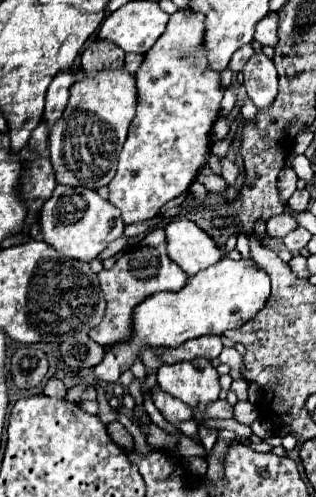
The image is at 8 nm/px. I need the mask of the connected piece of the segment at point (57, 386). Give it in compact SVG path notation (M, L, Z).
M50 378L48 384L44 386L44 394L46 396L60 396L60 398L64 398L66 396L66 386L64 386L64 382L60 378Z

